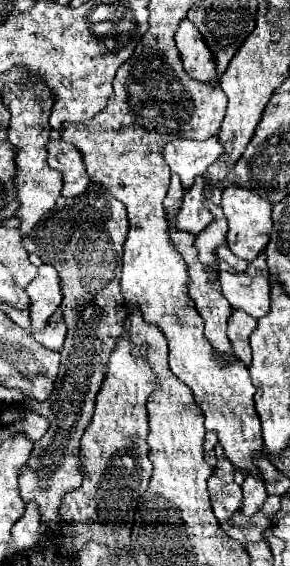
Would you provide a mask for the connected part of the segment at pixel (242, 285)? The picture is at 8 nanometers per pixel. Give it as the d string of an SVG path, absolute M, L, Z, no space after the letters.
M221 272L219 282L221 294L229 300L233 310L243 310L253 318L261 318L267 314L271 306L269 278L265 276L251 278L247 274Z

